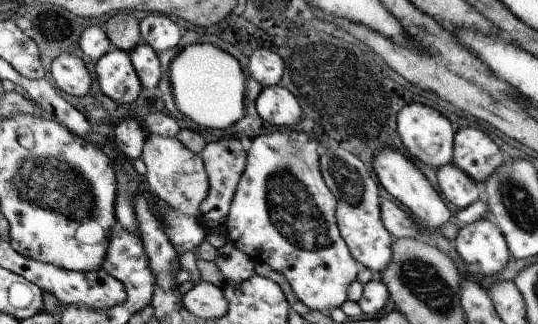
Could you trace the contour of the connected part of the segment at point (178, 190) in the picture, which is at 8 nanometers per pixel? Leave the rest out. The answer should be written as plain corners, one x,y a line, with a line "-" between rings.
147,135
140,157
145,164
147,185
153,195
167,202
173,209
189,217
199,217
199,205
209,195
209,177
200,154
189,151
177,137

